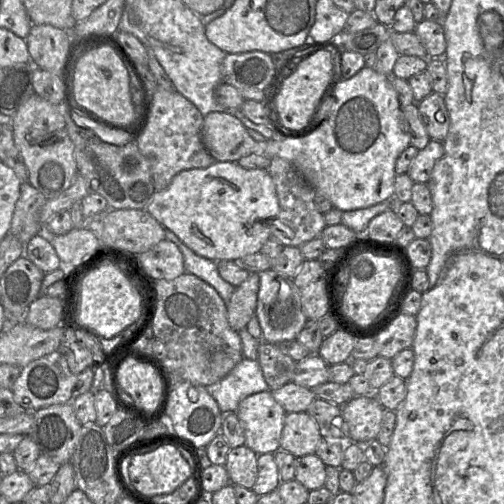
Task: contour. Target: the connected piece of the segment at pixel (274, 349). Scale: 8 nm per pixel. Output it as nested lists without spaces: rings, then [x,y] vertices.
[[[260,342],[257,361],[270,390],[292,381],[296,361],[283,353],[276,344]]]

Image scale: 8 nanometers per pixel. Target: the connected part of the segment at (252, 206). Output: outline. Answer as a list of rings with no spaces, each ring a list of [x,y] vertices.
[[[215,161],[207,168],[178,173],[166,189],[153,194],[145,210],[195,254],[215,262],[239,262],[248,255],[260,252],[271,238],[271,223],[279,212],[279,201],[268,170],[245,169],[237,162]]]

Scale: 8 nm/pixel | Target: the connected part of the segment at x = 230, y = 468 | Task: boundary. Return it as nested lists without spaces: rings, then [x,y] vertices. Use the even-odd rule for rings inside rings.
[[[245,445],[230,448],[224,465],[230,484],[253,489],[258,476],[257,457],[258,455]]]

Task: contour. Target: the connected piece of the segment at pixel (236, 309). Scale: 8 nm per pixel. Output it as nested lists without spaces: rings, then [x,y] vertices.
[[[251,273],[235,288],[230,300],[226,303],[228,323],[235,331],[245,328],[255,315],[258,290],[259,273]]]

